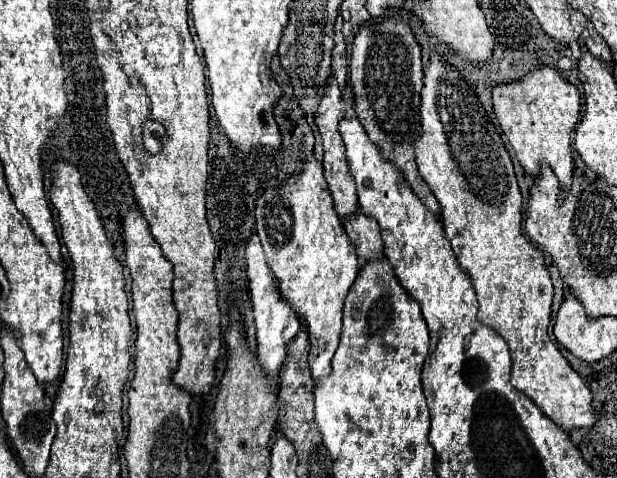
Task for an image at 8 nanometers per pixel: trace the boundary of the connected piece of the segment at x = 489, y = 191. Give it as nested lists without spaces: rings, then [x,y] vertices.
[[[434,54],[424,66],[424,88],[420,90],[420,100],[422,134],[414,144],[416,164],[440,204],[444,230],[452,242],[452,250],[460,266],[470,274],[476,288],[480,302],[478,320],[496,330],[510,348],[512,386],[526,394],[550,420],[554,420],[566,432],[572,428],[594,426],[596,416],[592,410],[592,394],[588,386],[548,336],[554,288],[544,264],[542,250],[522,234],[522,194],[516,184],[512,160],[496,126],[488,118],[486,110],[482,110],[482,104],[472,86],[440,54]]]

